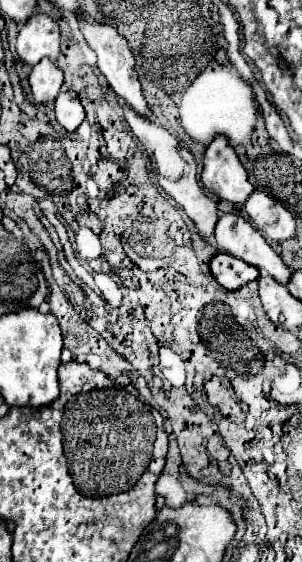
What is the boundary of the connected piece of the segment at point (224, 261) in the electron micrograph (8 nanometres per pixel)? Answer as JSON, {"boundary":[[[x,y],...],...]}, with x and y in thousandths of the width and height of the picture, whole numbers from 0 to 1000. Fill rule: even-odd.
{"boundary":[[[719,452],[699,463],[705,495],[752,516],[785,516],[858,495],[858,480],[805,463],[778,463],[758,452]]]}

